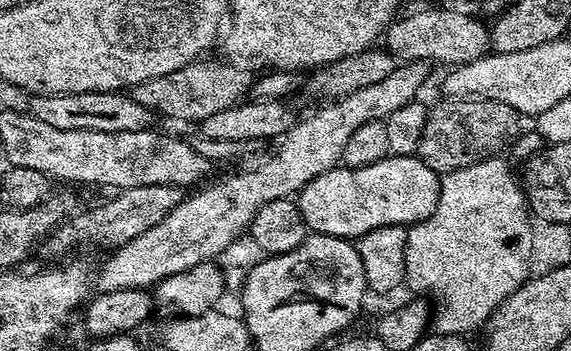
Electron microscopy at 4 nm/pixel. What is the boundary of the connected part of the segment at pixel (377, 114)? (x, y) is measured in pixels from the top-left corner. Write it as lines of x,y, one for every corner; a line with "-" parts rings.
404,62
380,83
361,88
345,98
329,101
309,118
301,117
282,135
278,142
280,147
265,162
258,163
253,170
232,174
213,186
200,188
205,190
192,192
197,194
189,193
178,208
162,220
162,224
154,224
154,228
142,232
142,236
134,236
134,240
111,251
100,266
100,275
97,278
95,275
95,289
105,294
118,292
122,288
152,288
175,273
213,261
235,238
241,237
251,227
254,216
262,207
279,198
299,195
307,182
333,169
341,161
347,141
354,136
354,132
358,132
358,128
362,128
362,124
384,122
406,104
417,101
419,94
416,93
423,88
428,70
430,66
427,62

